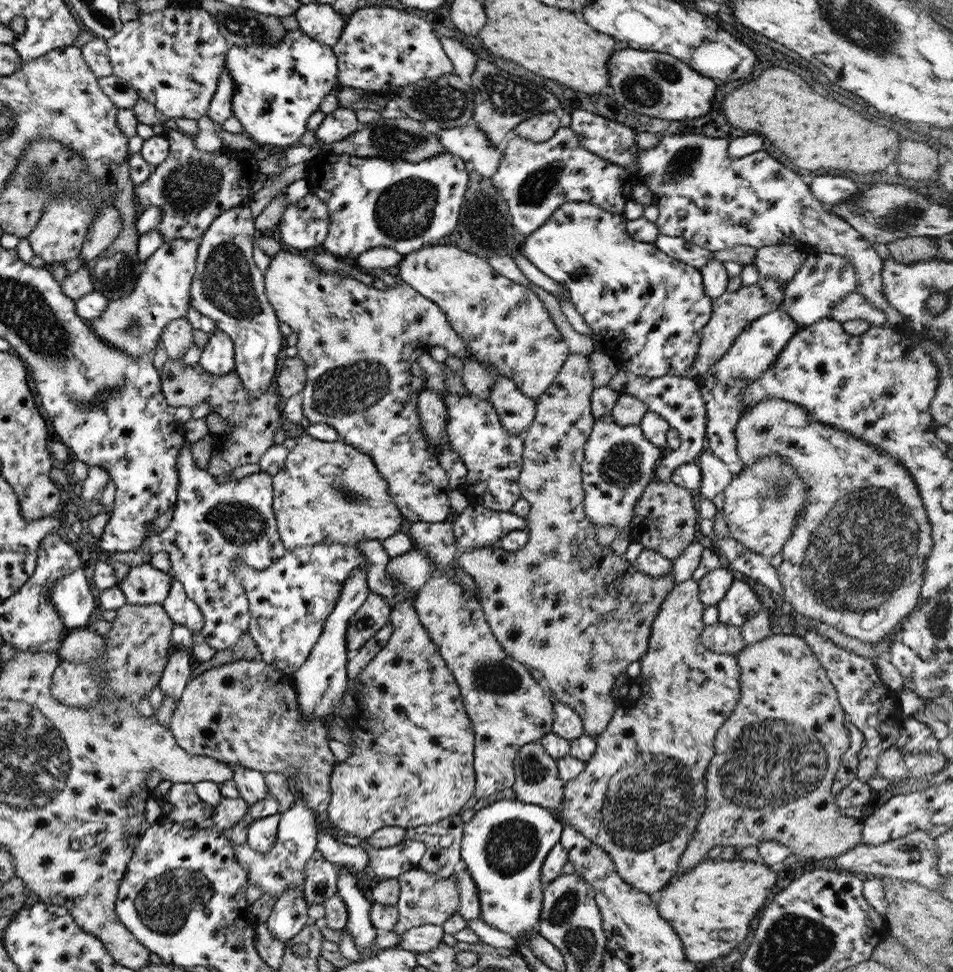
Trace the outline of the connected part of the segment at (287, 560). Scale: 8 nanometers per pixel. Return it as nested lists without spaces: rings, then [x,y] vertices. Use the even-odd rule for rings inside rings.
[[[337,542],[292,548],[265,570],[253,570],[240,564],[240,560],[234,560],[230,569],[241,581],[248,600],[250,619],[247,634],[261,654],[260,660],[279,672],[287,674],[295,672],[317,642],[325,619],[337,602],[344,580],[355,567],[367,567],[365,555],[357,549],[356,544],[347,546]]]

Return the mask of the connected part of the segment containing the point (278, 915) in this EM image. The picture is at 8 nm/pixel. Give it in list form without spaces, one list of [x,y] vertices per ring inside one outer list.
[[[296,887],[286,888],[280,894],[269,918],[265,920],[271,936],[283,943],[295,936],[309,922],[307,902],[301,890]]]

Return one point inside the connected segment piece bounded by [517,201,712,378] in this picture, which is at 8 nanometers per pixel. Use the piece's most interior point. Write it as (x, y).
(647, 310)

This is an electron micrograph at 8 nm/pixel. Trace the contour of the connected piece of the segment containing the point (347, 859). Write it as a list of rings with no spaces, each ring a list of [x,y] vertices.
[[[322,829],[317,830],[316,834],[316,850],[321,853],[323,859],[338,868],[343,867],[349,870],[357,880],[362,876],[366,877],[363,875],[363,869],[369,860],[363,848],[346,846],[338,839],[334,840],[327,831]]]

